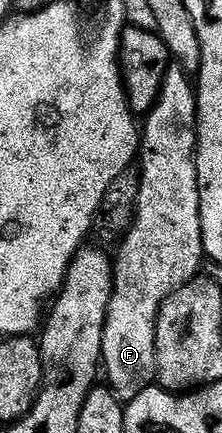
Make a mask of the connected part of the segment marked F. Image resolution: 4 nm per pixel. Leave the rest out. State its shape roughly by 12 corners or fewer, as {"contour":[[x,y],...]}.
{"contour":[[170,65],[139,138],[137,213],[101,341],[125,404],[161,304],[206,257],[197,92]]}

